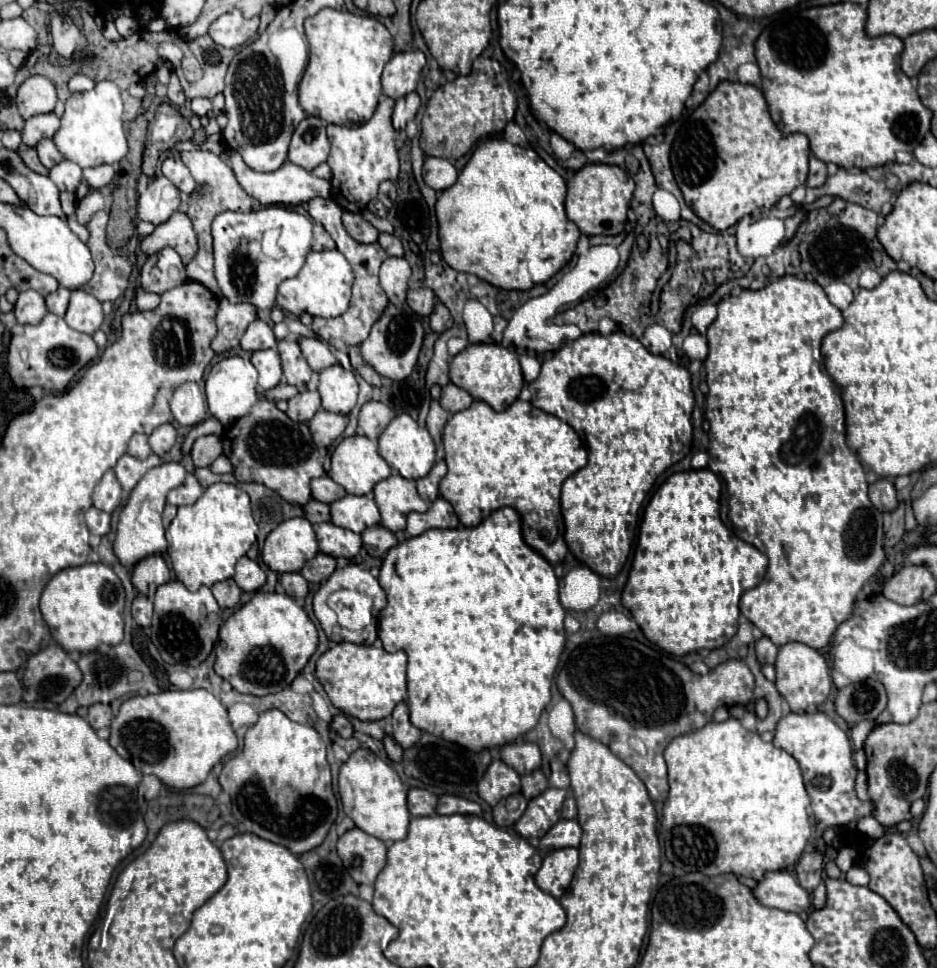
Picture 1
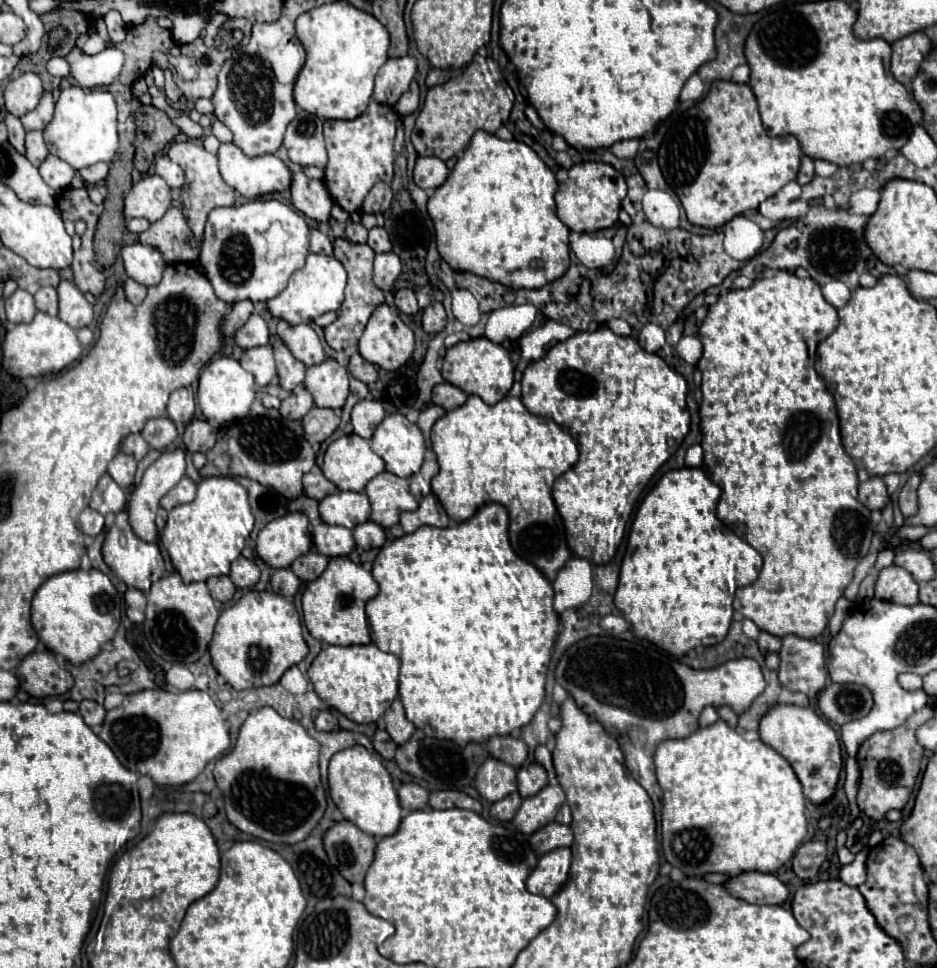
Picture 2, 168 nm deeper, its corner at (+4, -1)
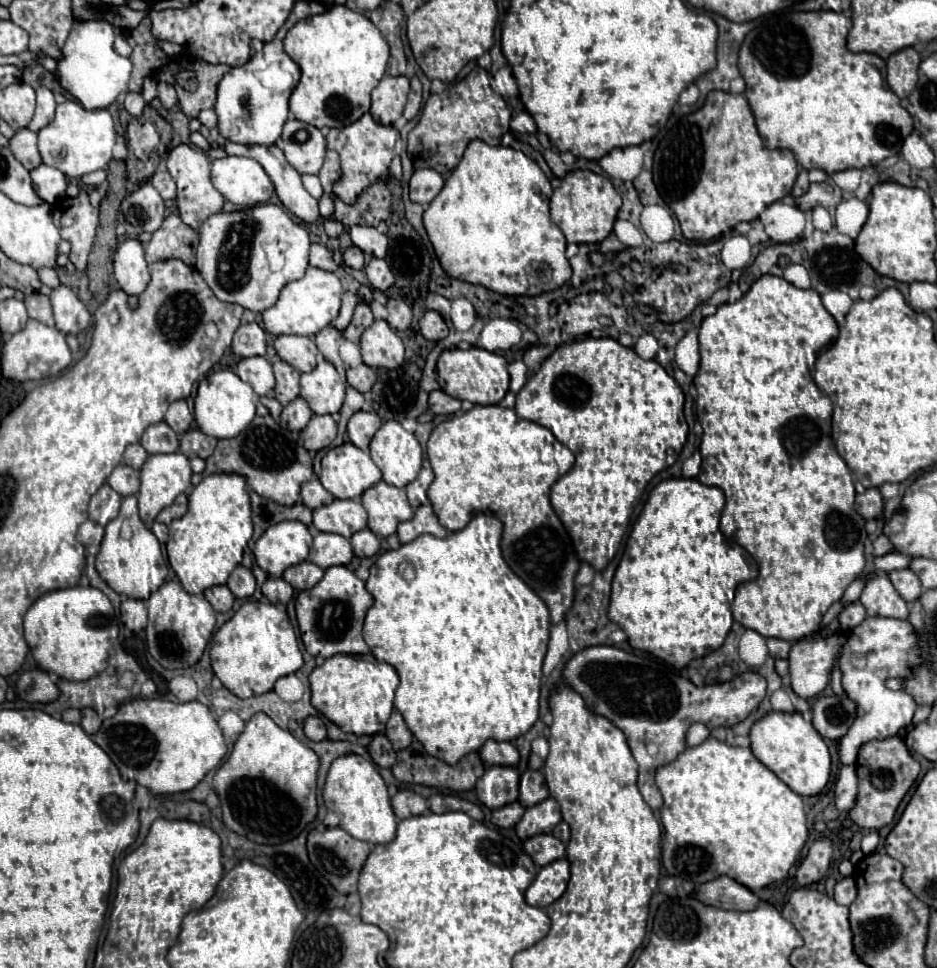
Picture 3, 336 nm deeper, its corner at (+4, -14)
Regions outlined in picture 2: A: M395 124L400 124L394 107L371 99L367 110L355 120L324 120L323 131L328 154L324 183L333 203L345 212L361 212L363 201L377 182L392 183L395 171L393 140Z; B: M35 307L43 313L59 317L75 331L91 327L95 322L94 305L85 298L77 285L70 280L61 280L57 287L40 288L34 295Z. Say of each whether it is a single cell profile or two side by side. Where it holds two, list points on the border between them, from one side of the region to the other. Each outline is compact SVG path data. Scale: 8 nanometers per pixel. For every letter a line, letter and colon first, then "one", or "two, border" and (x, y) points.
A: one
B: two, border (56, 287), (58, 302), (58, 316)

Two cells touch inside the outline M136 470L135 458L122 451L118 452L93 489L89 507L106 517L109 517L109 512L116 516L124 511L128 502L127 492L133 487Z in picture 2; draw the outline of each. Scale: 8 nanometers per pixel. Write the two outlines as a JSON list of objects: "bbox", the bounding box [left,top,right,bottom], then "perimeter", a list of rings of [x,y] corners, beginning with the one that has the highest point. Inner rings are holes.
[{"bbox":[106,451,137,490],"perimeter":[[[121,451],[111,459],[111,463],[108,464],[106,473],[110,474],[111,478],[113,478],[121,488],[130,490],[134,484],[133,478],[135,478],[136,470],[137,462],[135,458]]]},{"bbox":[89,473,128,517],"perimeter":[[[104,473],[97,483],[97,487],[93,489],[90,498],[89,507],[106,517],[111,515],[116,516],[117,513],[126,509],[128,490],[121,488],[110,474]]]}]

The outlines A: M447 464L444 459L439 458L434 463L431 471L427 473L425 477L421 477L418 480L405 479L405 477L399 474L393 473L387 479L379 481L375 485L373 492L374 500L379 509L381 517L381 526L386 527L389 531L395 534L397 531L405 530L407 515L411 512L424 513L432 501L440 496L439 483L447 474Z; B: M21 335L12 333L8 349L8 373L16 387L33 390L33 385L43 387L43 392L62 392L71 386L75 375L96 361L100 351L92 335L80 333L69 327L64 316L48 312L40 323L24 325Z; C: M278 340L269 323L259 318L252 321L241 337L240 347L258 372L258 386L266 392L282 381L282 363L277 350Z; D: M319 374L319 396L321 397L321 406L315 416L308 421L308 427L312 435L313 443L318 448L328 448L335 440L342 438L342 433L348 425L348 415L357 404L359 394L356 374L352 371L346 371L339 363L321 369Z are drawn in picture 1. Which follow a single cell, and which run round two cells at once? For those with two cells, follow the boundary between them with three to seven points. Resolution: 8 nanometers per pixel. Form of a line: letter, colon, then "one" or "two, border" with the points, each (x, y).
A: two, border (416, 480), (416, 491), (428, 505)
B: one
C: two, border (276, 348), (261, 348), (254, 350), (248, 355)
D: two, border (321, 408), (333, 412), (345, 415)

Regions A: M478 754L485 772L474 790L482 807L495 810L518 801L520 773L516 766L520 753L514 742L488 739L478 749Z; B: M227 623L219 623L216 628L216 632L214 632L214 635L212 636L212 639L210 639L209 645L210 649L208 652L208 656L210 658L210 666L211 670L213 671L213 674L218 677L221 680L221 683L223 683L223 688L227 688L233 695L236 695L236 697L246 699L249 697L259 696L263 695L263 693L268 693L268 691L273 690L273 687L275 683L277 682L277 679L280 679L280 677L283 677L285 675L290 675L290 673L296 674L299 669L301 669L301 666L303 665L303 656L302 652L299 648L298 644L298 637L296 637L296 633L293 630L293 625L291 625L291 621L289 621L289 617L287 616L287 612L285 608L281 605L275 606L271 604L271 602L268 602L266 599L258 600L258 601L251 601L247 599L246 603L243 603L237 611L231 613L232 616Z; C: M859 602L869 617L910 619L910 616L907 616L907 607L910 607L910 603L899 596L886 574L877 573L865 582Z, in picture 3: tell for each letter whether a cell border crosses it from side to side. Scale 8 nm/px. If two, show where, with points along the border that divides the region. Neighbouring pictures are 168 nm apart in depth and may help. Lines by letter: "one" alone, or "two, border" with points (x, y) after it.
A: two, border (515, 766), (496, 764), (489, 766), (485, 770)
B: one
C: one

